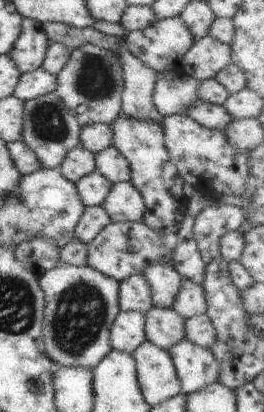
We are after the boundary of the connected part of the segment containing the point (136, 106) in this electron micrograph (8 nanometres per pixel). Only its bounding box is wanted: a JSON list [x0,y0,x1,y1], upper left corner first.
[110,46,163,127]

